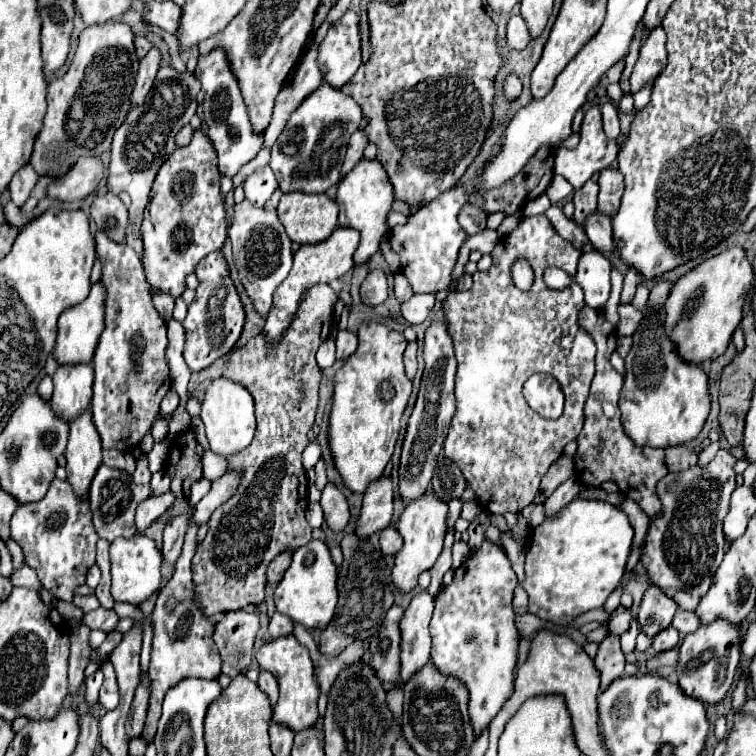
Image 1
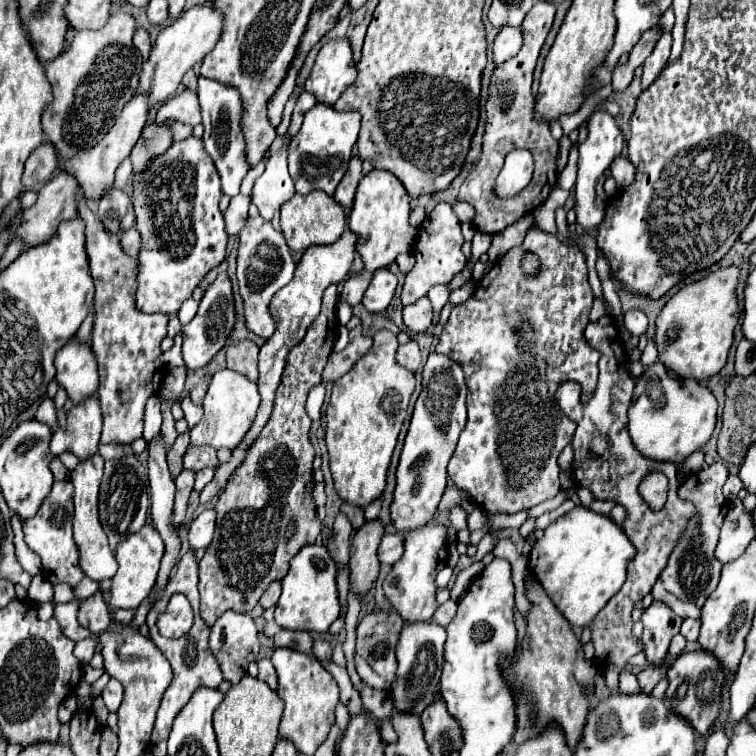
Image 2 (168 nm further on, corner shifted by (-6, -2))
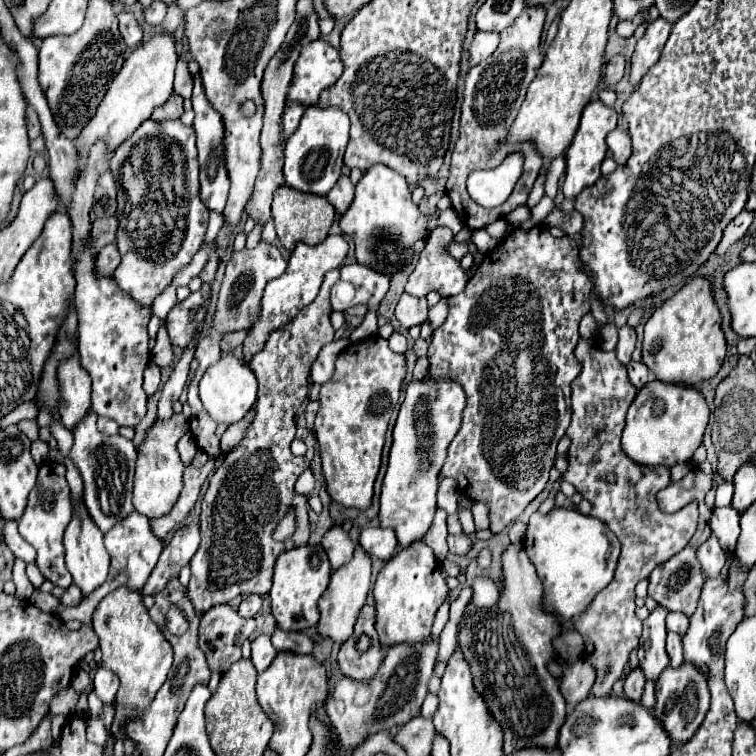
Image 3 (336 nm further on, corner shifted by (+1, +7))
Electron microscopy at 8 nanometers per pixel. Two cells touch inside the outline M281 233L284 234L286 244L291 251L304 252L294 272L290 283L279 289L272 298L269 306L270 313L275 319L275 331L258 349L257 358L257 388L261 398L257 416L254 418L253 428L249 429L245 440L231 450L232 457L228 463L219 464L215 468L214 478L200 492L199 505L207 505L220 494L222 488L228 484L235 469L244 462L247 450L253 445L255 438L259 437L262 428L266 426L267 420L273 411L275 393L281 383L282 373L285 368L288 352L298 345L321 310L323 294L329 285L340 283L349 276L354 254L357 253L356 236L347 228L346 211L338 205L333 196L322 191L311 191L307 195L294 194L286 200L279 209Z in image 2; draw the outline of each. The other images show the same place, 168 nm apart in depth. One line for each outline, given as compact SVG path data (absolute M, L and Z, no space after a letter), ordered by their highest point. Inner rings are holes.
M311 191L307 195L296 193L292 198L286 200L286 203L282 204L279 211L281 233L284 234L286 244L288 244L291 251L302 252L308 247L332 245L347 229L346 211L334 201L333 196L322 191Z
M347 228L332 245L308 247L308 249L303 251L304 253L301 256L300 262L297 263L294 276L290 283L287 283L285 287L282 287L282 289L279 289L278 292L274 294L270 302L269 310L273 319L275 319L276 329L272 337L258 349L257 388L261 403L258 408L257 416L254 418L253 428L249 429L245 440L242 440L241 444L237 445L237 448L231 450L232 457L230 457L230 461L228 461L228 463L219 464L219 466L215 468L214 478L212 478L212 481L199 493L199 505L205 506L209 504L210 501L214 499L214 496L220 494L221 489L224 488L230 478L232 478L235 469L244 462L247 450L250 450L250 446L253 445L255 438L259 437L262 428L266 426L267 420L269 420L273 411L275 393L281 383L288 352L304 339L311 323L318 317L326 288L329 285L340 283L340 281L344 281L348 278L352 262L354 262L354 254L357 253L357 241L358 236Z

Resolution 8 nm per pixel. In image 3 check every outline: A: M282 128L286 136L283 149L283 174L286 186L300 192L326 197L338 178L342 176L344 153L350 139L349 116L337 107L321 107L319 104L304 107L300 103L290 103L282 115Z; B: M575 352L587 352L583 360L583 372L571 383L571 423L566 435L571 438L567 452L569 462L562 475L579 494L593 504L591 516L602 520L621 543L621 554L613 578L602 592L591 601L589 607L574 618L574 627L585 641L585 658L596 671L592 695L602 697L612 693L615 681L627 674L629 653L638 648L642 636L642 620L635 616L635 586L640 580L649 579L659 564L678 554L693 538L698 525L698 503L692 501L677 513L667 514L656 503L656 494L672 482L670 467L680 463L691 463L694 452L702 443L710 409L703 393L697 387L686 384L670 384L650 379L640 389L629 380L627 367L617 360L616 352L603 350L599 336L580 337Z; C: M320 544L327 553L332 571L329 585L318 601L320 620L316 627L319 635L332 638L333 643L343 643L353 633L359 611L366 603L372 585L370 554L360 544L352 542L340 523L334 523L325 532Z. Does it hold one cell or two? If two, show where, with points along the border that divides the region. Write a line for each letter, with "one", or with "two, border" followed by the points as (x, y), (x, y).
A: two, border (305, 107), (295, 129), (286, 137)
B: two, border (638, 389), (625, 413), (620, 438), (621, 447), (638, 463), (662, 464), (669, 467)
C: two, border (355, 544), (352, 556), (345, 563), (332, 570)

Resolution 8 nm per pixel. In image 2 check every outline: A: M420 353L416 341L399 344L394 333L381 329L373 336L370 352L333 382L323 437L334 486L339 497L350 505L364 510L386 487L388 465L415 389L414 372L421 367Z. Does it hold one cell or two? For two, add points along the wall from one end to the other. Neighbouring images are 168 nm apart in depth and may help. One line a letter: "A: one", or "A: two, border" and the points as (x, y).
A: two, border (399, 344), (396, 349), (395, 360), (413, 372)

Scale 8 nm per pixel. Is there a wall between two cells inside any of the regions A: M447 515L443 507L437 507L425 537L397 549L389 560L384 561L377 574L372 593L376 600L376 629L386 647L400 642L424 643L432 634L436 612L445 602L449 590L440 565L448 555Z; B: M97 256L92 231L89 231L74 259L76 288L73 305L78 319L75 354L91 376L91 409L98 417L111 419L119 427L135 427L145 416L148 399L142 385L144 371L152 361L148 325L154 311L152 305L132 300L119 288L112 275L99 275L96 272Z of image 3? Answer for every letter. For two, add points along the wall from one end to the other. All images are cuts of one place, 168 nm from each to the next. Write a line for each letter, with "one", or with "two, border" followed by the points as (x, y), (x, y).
A: two, border (422, 540), (430, 547), (434, 556), (440, 561)
B: one

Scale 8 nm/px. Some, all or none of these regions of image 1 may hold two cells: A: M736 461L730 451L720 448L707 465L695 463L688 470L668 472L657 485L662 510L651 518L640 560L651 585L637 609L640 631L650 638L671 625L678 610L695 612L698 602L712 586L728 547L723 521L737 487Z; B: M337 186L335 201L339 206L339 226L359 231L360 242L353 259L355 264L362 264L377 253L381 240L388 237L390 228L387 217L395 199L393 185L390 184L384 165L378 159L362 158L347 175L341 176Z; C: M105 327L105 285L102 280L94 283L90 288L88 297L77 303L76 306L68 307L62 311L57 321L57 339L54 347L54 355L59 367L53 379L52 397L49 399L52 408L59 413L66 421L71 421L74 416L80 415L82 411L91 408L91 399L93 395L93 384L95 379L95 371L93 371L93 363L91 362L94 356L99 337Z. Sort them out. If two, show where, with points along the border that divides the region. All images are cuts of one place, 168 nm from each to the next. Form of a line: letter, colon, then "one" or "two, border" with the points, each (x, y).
A: two, border (651, 584), (656, 585), (667, 594), (679, 609)
B: one
C: two, border (90, 362), (63, 362), (59, 364)

